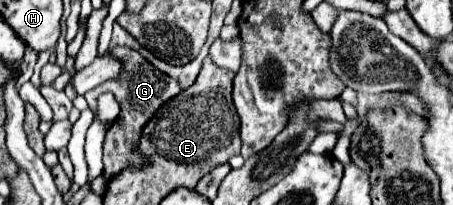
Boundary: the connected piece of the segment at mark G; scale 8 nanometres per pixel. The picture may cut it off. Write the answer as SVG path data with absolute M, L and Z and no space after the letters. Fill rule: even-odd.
M115 47L115 49L111 49L111 57L121 61L123 67L121 67L119 79L109 79L99 85L101 91L111 91L121 105L121 115L107 131L107 137L103 143L103 163L105 163L103 177L107 181L113 175L121 173L123 169L129 169L129 167L143 169L143 167L151 165L151 159L145 153L137 151L135 143L141 139L143 127L147 125L149 119L153 119L153 115L159 111L159 107L179 93L179 83L175 79L167 77L165 73L161 73L159 69L155 69L139 51L129 49L129 47Z

